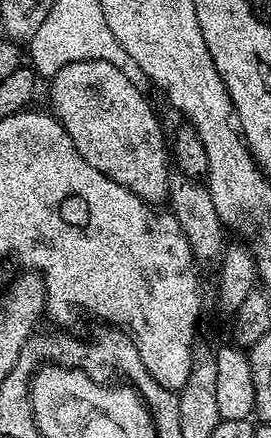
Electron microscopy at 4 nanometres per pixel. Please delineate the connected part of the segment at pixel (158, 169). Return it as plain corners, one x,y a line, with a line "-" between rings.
73,61
62,65
48,84
49,108
85,161
140,199
151,203
167,200
172,176
167,136
162,135
147,94
137,89
120,67
107,61

